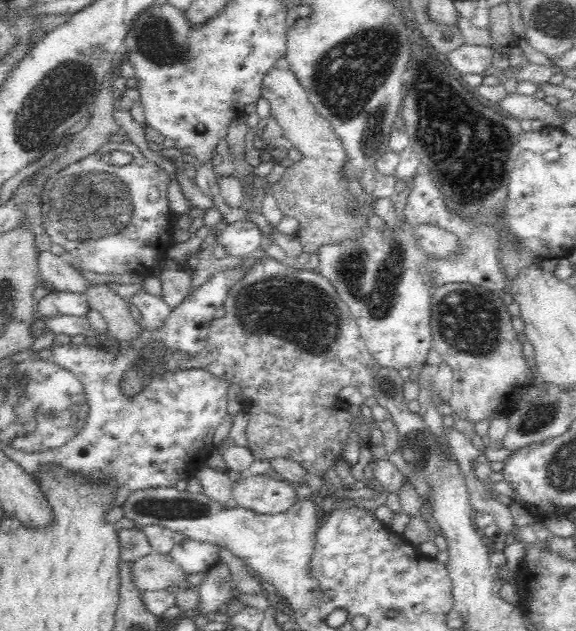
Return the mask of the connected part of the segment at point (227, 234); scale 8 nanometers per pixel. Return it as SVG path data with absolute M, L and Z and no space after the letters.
M246 216L228 224L218 238L227 254L236 257L249 256L260 247L261 242L262 231Z

